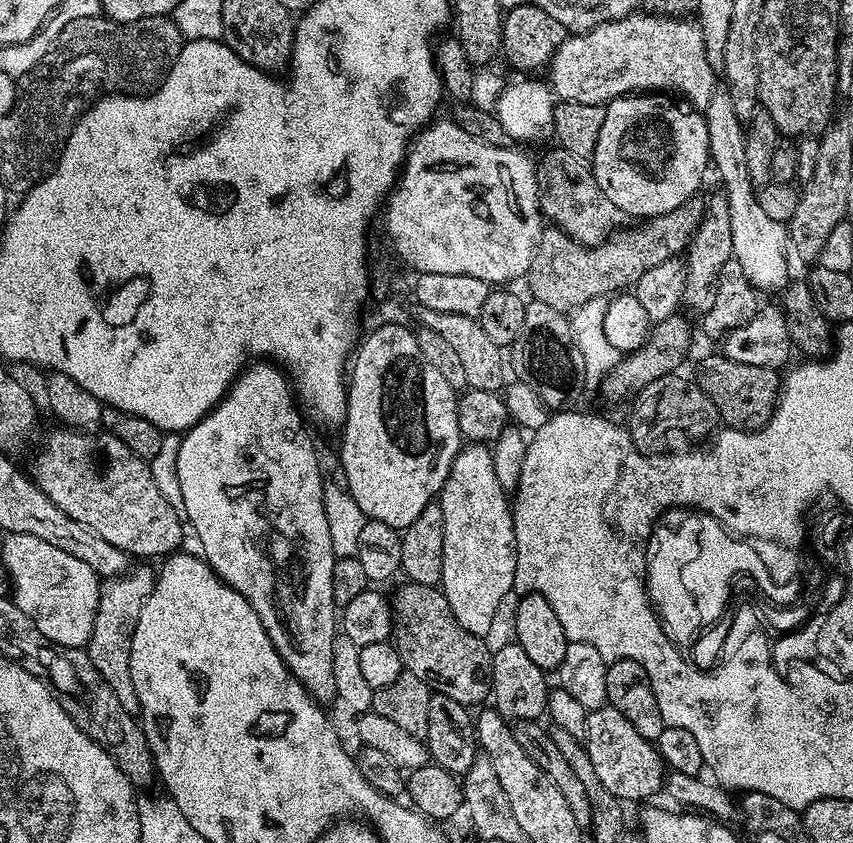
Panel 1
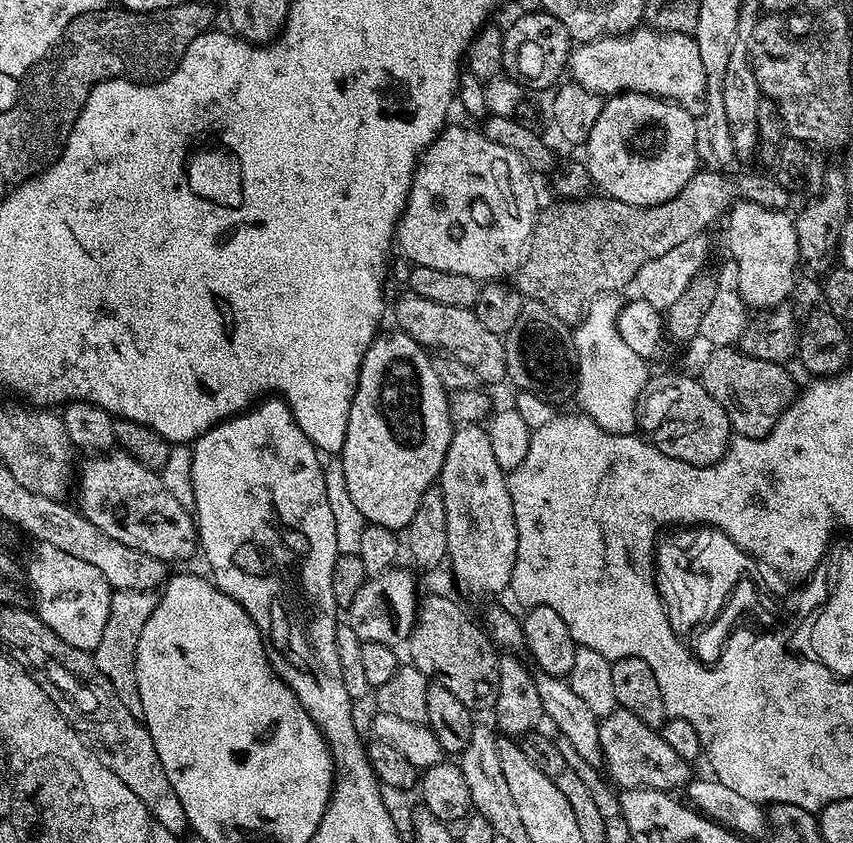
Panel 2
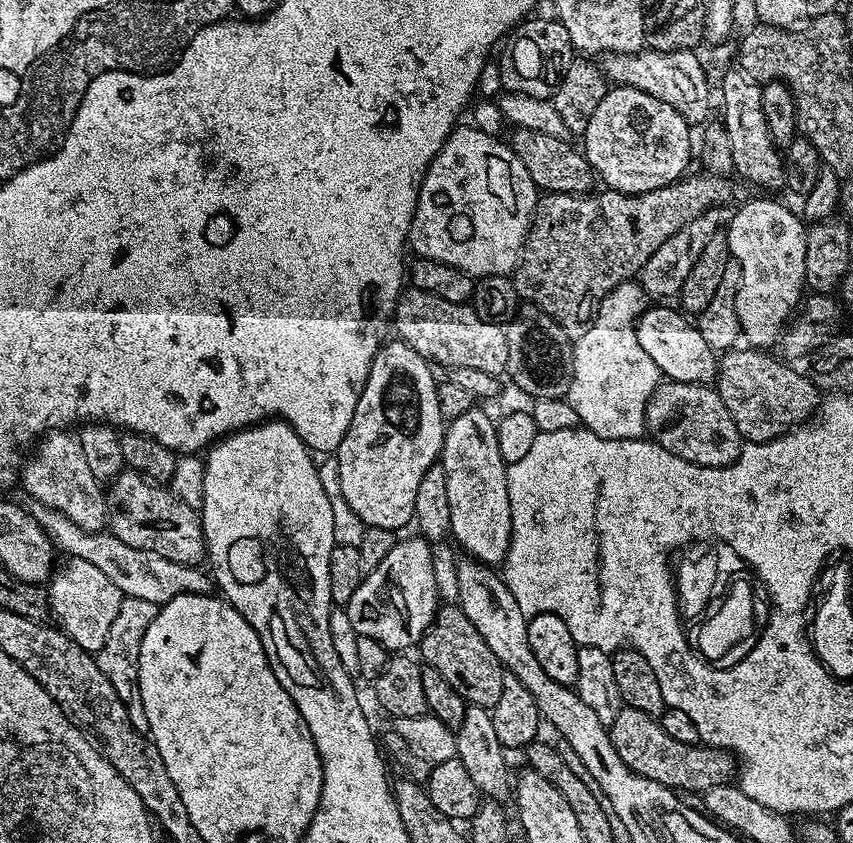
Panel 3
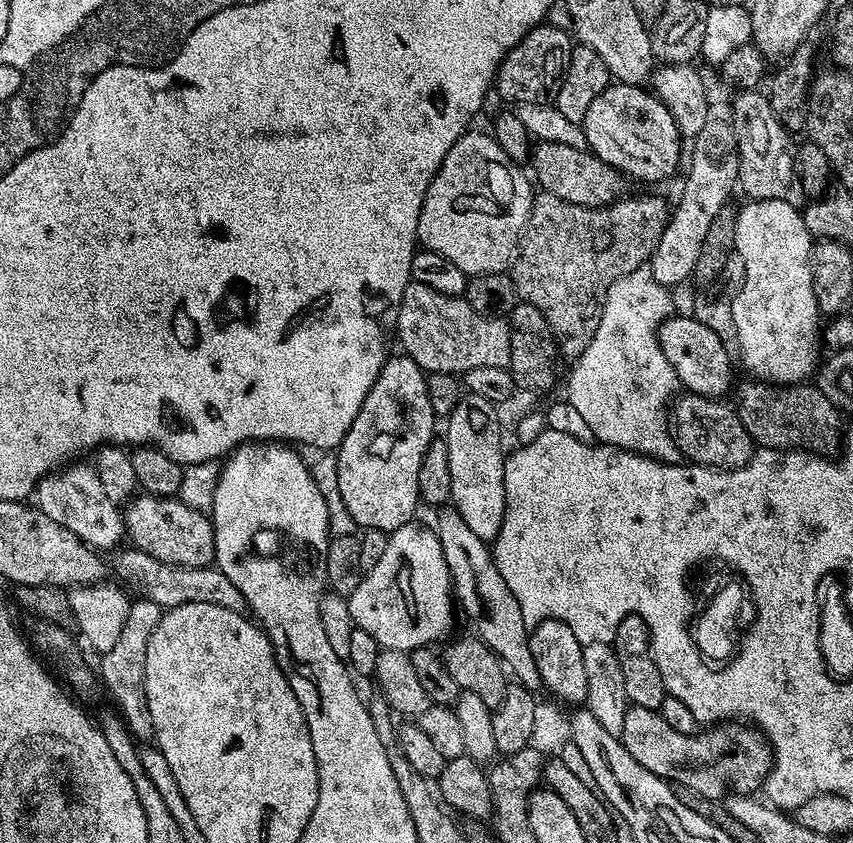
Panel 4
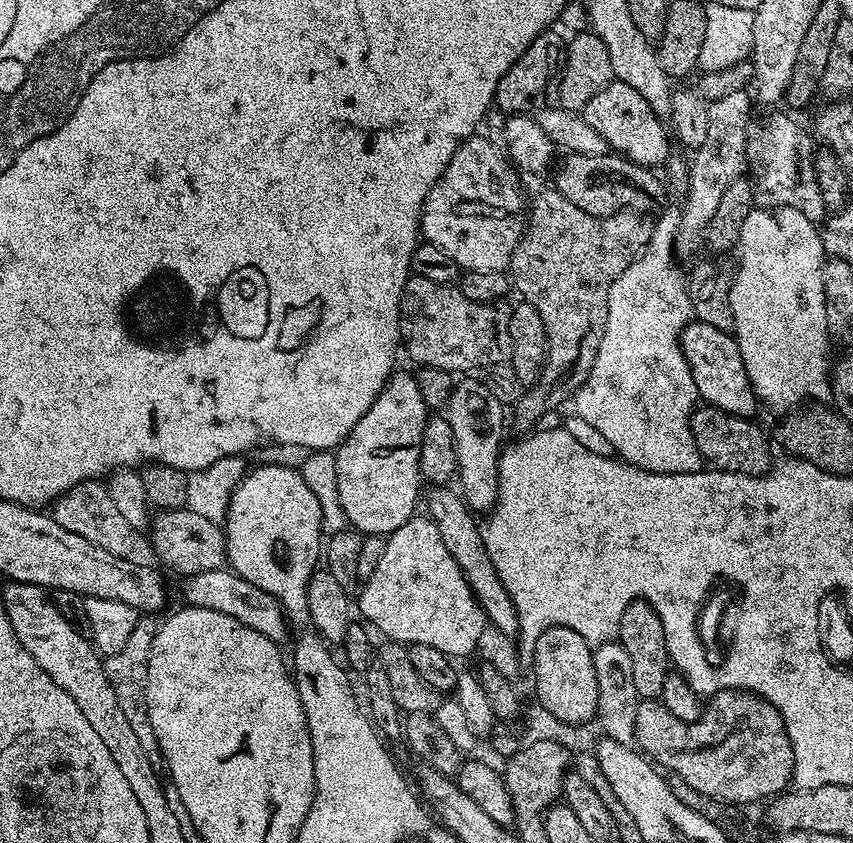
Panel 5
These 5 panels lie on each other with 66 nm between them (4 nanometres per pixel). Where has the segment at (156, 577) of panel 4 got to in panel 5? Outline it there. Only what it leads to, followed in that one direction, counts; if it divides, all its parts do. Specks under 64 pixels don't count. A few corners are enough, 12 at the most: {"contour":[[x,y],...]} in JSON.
{"contour":[[227,567],[183,584],[185,605],[218,610],[284,642],[290,621],[266,590]]}

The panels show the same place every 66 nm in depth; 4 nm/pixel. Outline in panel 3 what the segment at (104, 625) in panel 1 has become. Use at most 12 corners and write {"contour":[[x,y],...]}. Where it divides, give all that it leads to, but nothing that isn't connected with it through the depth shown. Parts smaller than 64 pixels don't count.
{"contour":[[124,596],[96,665],[148,732],[138,654],[158,605]]}

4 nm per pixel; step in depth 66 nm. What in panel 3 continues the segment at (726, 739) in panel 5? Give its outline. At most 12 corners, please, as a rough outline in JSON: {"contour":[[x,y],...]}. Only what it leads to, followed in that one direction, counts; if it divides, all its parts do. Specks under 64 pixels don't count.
{"contour":[[621,707],[618,758],[667,788],[703,794],[733,779],[721,748],[678,742]]}

